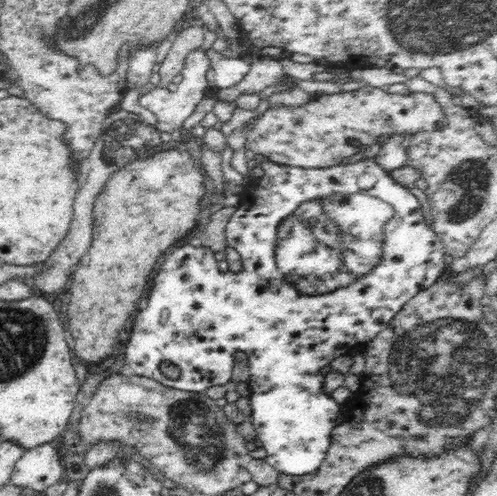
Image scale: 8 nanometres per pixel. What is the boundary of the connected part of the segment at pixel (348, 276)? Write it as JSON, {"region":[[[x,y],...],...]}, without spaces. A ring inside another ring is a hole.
{"region":[[[375,157],[316,170],[284,166],[266,159],[262,169],[264,175],[252,180],[244,188],[240,204],[225,229],[227,246],[240,254],[242,270],[228,270],[226,273],[220,271],[215,252],[210,247],[189,244],[176,247],[166,256],[164,264],[154,276],[154,285],[148,294],[148,306],[138,312],[134,320],[130,337],[126,340],[125,364],[136,375],[157,380],[169,388],[202,393],[210,387],[226,384],[232,372],[234,352],[246,352],[250,360],[247,384],[250,387],[250,407],[253,411],[250,421],[268,453],[266,463],[280,473],[308,475],[320,468],[326,459],[331,431],[342,415],[339,412],[341,405],[328,393],[324,393],[320,384],[320,370],[334,358],[351,355],[356,348],[363,348],[365,343],[376,338],[408,300],[412,300],[424,288],[430,288],[448,268],[444,261],[443,242],[425,223],[420,202],[410,193],[409,188],[398,184],[390,172],[386,172],[375,161]],[[302,222],[310,222],[308,226],[312,226],[312,229],[306,229]],[[336,234],[346,234],[344,240],[352,240],[352,254],[344,254],[340,248],[334,250],[332,242]],[[346,260],[352,262],[350,268],[344,268]],[[162,362],[176,364],[179,377],[172,379],[162,374]]]}

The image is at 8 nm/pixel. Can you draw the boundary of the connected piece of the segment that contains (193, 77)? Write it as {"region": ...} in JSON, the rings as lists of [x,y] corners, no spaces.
{"region":[[[200,49],[194,50],[184,62],[184,68],[181,71],[183,78],[177,84],[174,92],[157,86],[153,89],[142,91],[139,103],[156,115],[155,128],[158,131],[171,133],[173,130],[183,130],[182,124],[184,124],[184,120],[194,112],[202,97],[209,92],[208,70],[210,70],[210,66],[210,59],[208,59],[207,54]]]}

